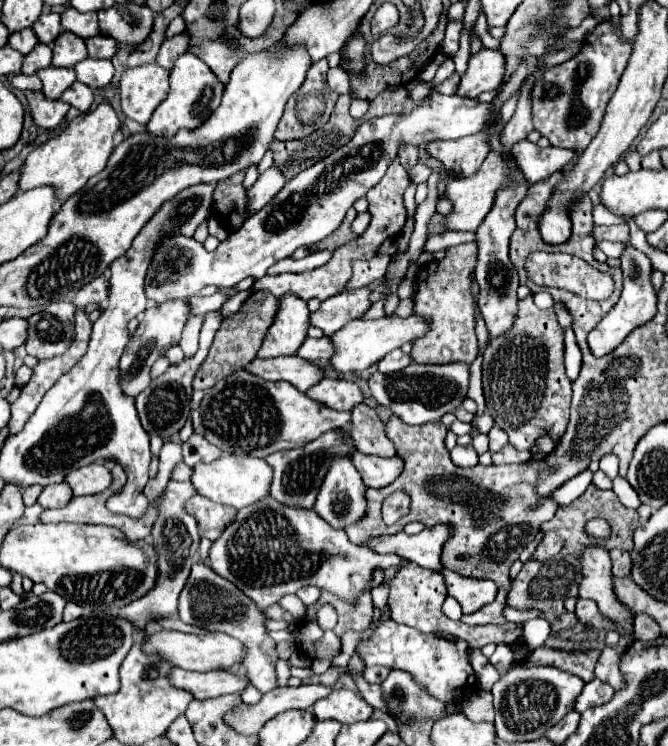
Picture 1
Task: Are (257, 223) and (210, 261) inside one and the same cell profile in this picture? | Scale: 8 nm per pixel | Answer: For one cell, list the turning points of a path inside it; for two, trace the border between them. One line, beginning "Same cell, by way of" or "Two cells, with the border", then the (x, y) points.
Same cell, by way of (255, 245), (207, 274)

